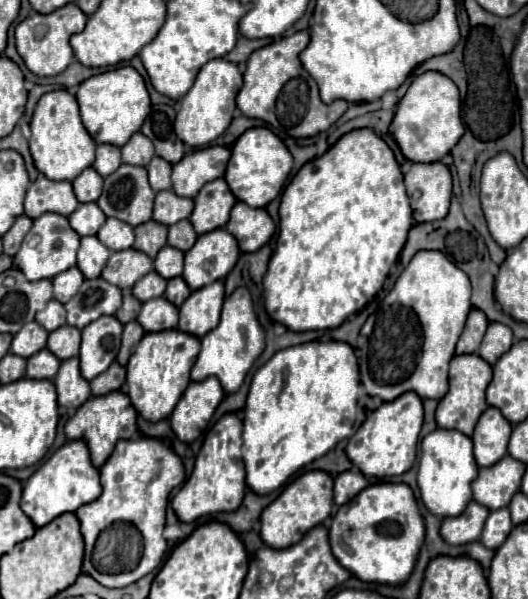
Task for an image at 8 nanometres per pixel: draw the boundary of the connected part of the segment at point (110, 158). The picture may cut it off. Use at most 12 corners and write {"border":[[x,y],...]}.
{"border":[[96,147],[94,169],[106,177],[120,167],[120,147]]}

